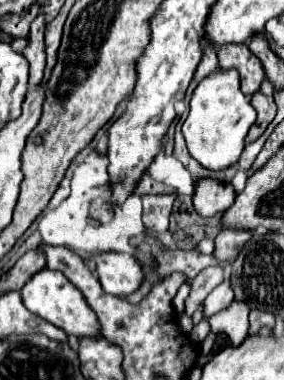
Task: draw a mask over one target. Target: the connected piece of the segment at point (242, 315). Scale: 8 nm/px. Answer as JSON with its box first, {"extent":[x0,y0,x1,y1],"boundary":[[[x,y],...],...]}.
{"extent":[208,301,248,347],"boundary":[[[232,301],[232,305],[208,319],[214,333],[224,331],[228,335],[230,345],[238,347],[246,339],[248,329],[248,309],[246,305],[238,305],[238,301]]]}

